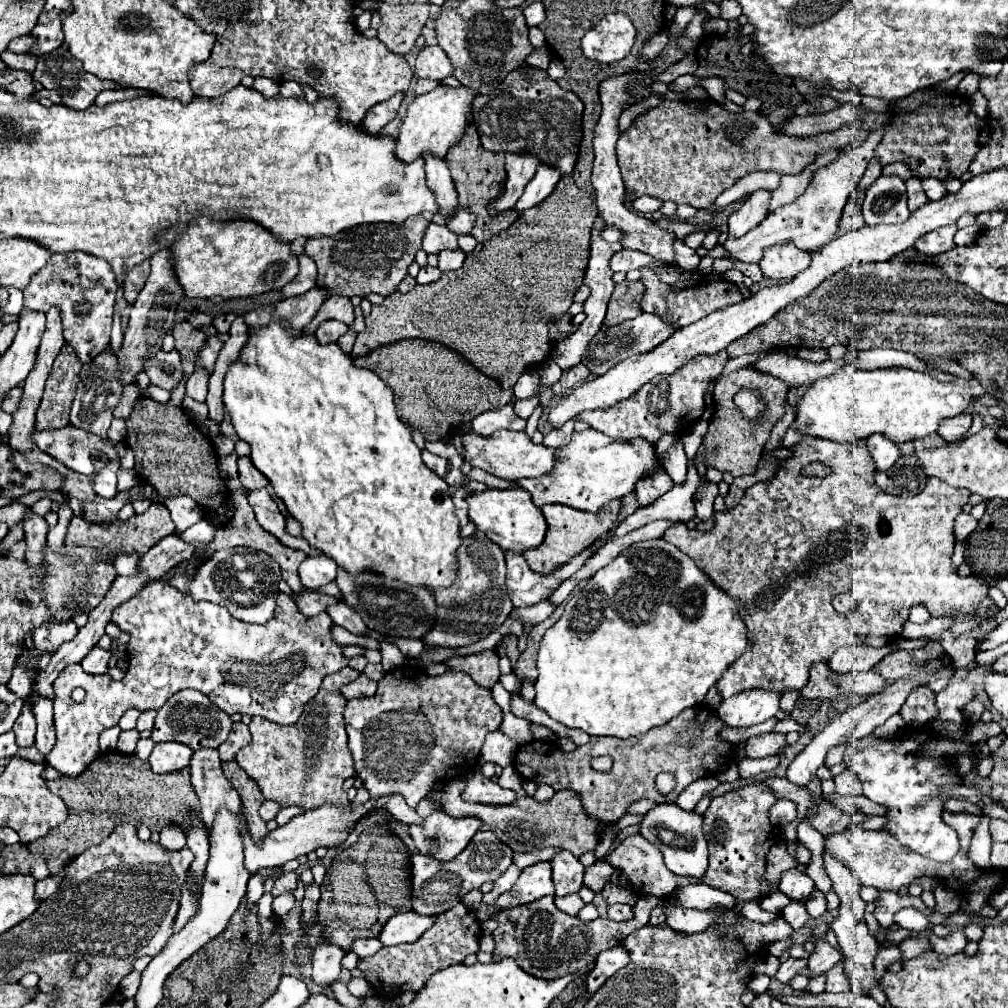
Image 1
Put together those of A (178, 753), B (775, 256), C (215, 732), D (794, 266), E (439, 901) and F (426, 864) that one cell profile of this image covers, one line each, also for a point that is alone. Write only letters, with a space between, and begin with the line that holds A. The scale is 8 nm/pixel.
A
B D
C
E F

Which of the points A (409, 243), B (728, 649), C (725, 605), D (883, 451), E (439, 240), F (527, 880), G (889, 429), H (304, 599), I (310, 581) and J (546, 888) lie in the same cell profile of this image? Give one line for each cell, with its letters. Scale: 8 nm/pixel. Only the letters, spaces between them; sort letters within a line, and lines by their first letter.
A
B C
D
E
F J
G
H
I

